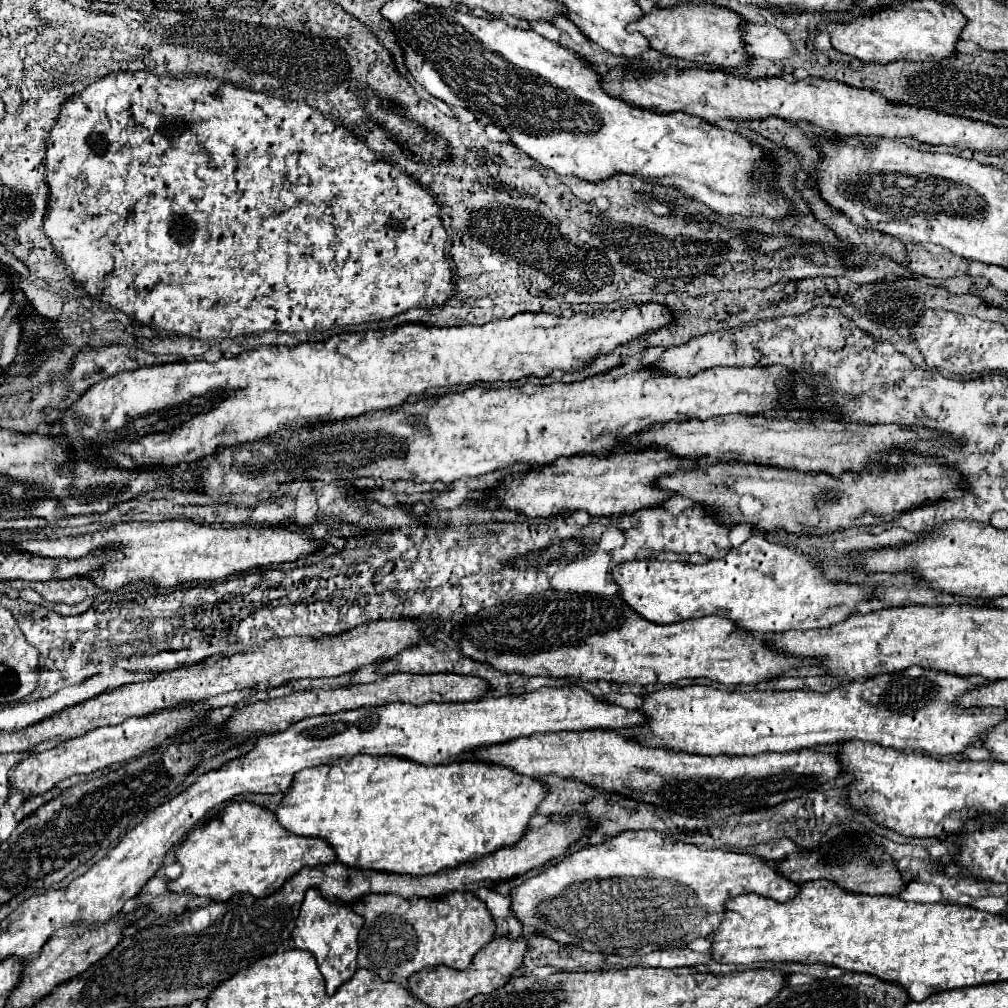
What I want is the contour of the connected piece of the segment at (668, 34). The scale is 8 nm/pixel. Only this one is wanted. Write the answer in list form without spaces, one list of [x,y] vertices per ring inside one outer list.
[[[679,5],[647,13],[641,21],[633,25],[633,29],[649,39],[651,49],[657,49],[665,55],[695,63],[709,63],[719,69],[739,69],[751,67],[751,55],[745,51],[743,41],[743,25],[745,21],[735,11],[725,7]]]

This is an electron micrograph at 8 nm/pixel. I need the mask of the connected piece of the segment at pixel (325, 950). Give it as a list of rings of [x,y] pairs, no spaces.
[[[309,889],[305,893],[305,901],[301,905],[301,913],[297,917],[293,929],[293,941],[297,949],[309,951],[315,955],[319,971],[327,983],[327,995],[333,995],[339,985],[349,981],[357,971],[357,951],[359,951],[359,929],[363,925],[363,917],[359,917],[349,905],[333,903],[321,897],[319,889]]]

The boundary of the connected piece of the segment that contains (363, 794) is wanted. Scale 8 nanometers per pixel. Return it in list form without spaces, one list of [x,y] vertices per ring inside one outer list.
[[[355,755],[297,773],[291,793],[277,807],[277,819],[295,835],[323,837],[329,841],[337,859],[345,861],[345,865],[425,875],[477,861],[505,845],[515,845],[527,833],[529,821],[547,793],[541,781],[517,775],[499,763],[467,759],[433,767],[395,755]]]

